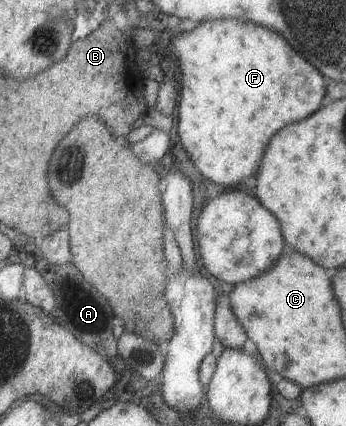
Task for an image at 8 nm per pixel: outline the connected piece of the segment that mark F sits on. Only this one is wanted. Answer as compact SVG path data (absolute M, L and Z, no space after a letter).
M223 19L201 23L183 35L177 33L169 44L179 61L173 64L181 86L177 103L177 133L181 149L187 151L187 159L205 179L221 188L235 188L243 179L254 177L271 135L283 125L309 117L322 106L321 99L325 97L323 77L285 41L281 41L275 31L265 31L253 23L239 23L237 19Z

